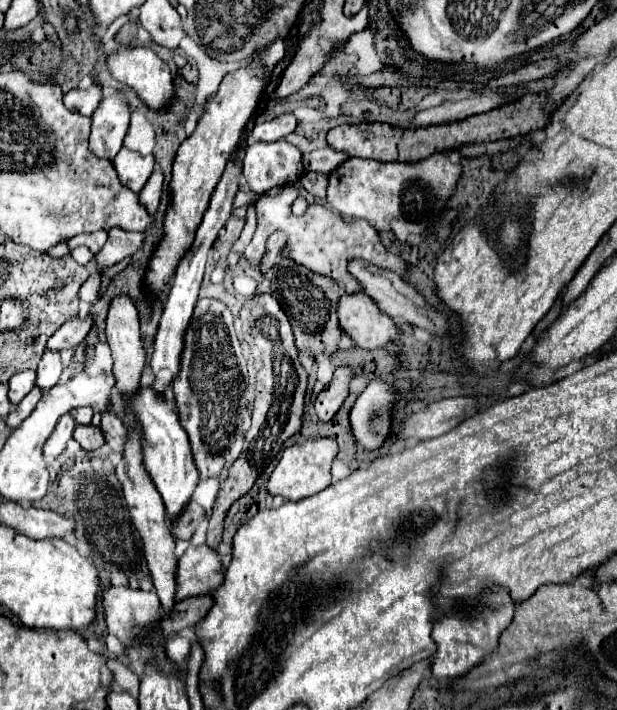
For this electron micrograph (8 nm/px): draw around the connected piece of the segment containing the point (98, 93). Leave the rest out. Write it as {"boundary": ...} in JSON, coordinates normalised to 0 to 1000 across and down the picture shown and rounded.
{"boundary":[[[149,117],[143,125],[117,125],[104,134],[104,148],[133,162],[149,162],[165,139],[165,123]]]}

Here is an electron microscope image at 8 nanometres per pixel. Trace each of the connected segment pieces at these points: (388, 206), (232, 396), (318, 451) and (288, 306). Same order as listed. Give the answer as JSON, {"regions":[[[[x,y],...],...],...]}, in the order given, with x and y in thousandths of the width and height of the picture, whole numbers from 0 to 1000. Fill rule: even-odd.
{"regions":[[[[703,215],[700,221],[677,230],[616,230],[603,224],[564,224],[548,232],[532,246],[532,275],[528,283],[561,308],[593,308],[609,325],[639,325],[648,342],[658,342],[661,331],[684,331],[697,317],[710,314],[723,289],[749,249],[749,232],[733,230],[720,215]]],[[[321,421],[301,469],[295,520],[279,548],[292,599],[305,610],[324,675],[350,672],[366,655],[366,632],[382,613],[392,570],[402,570],[399,528],[399,506],[379,469],[379,446],[373,435],[350,421]]],[[[515,615],[515,618],[499,618],[493,624],[476,624],[457,638],[451,655],[444,658],[431,683],[434,692],[441,697],[457,697],[470,706],[483,706],[528,689],[535,683],[535,658],[545,638],[548,638],[548,627],[535,615]]],[[[454,362],[447,373],[434,385],[441,410],[447,413],[451,427],[457,430],[460,441],[467,444],[473,463],[476,463],[476,477],[480,489],[486,497],[499,497],[502,503],[538,503],[548,494],[551,475],[558,472],[551,466],[548,444],[545,444],[545,427],[551,421],[551,404],[545,396],[512,387],[506,382],[496,382],[493,376],[480,373],[470,365]]]]}

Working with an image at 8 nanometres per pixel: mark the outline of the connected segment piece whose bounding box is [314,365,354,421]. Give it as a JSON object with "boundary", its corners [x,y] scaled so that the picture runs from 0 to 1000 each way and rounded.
{"boundary":[[[554,514],[541,523],[541,531],[538,531],[535,542],[525,545],[525,551],[512,559],[512,568],[509,568],[509,579],[512,579],[512,587],[519,593],[538,590],[541,582],[551,576],[554,565],[564,559],[571,531],[574,531],[571,517]]]}

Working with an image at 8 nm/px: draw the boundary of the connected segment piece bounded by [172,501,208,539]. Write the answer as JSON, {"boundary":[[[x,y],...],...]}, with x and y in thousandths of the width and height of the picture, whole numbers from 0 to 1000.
{"boundary":[[[308,706],[305,714],[298,717],[298,723],[288,728],[288,734],[282,737],[285,742],[279,745],[282,748],[282,756],[292,756],[292,759],[308,759],[318,748],[318,742],[334,731],[334,720],[318,708],[318,706]]]}

